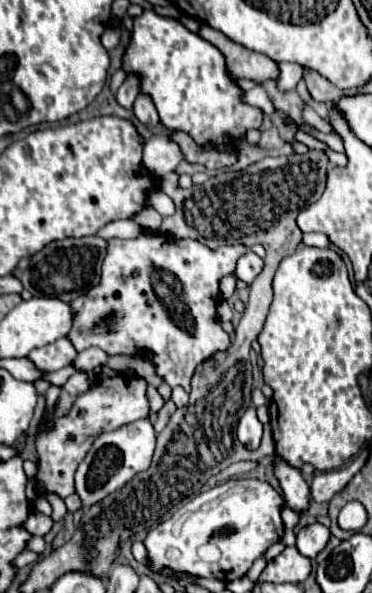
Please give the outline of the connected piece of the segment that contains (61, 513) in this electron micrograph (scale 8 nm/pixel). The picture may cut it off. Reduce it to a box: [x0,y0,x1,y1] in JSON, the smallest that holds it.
[39,493,65,521]

